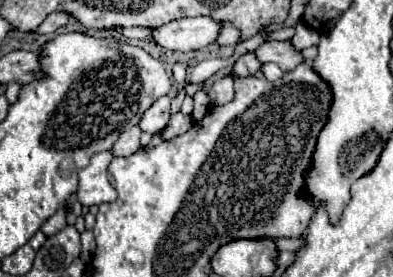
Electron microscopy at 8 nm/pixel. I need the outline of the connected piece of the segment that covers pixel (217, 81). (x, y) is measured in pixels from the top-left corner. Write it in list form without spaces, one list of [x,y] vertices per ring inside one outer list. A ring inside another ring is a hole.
[[[231,74],[215,76],[207,94],[213,104],[227,104],[229,100],[233,100],[233,94],[235,94],[233,92],[233,76]]]

